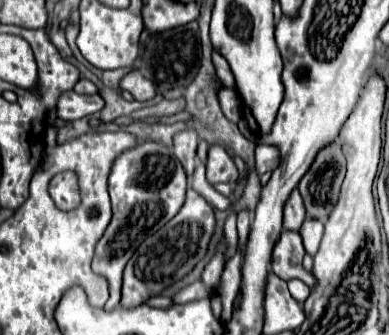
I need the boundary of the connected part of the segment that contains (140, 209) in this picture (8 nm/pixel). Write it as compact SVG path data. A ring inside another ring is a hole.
M144 141L138 147L128 149L122 157L118 157L118 161L114 161L108 179L114 217L106 233L98 241L92 261L94 273L100 273L110 281L110 299L104 305L106 311L112 311L118 305L124 265L148 235L166 225L180 211L186 199L186 187L186 171L178 157L172 153L172 149L168 149L166 145Z

